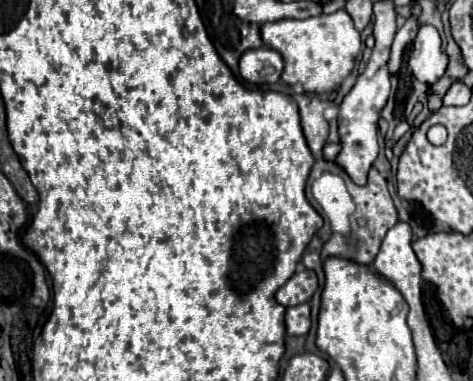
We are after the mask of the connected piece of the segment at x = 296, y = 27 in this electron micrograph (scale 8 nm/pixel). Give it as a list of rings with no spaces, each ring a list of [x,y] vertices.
[[[339,9],[333,15],[319,15],[303,21],[281,19],[265,23],[261,27],[261,37],[265,45],[283,55],[285,71],[281,79],[289,85],[301,85],[307,93],[327,93],[341,85],[341,81],[351,73],[361,51],[359,31],[353,27],[353,19],[345,9]]]

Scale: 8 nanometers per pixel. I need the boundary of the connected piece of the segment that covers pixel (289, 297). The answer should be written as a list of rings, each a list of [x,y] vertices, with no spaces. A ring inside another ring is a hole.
[[[309,269],[295,273],[275,295],[275,299],[285,305],[285,307],[293,307],[293,305],[301,305],[307,303],[313,293],[317,291],[317,275]]]

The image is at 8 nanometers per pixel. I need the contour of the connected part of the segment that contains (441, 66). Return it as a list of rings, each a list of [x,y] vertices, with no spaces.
[[[421,25],[407,59],[413,75],[427,85],[435,85],[447,71],[449,57],[441,49],[441,35],[433,25]]]

